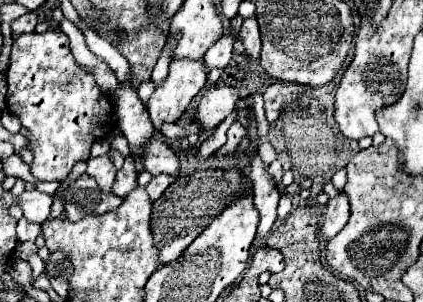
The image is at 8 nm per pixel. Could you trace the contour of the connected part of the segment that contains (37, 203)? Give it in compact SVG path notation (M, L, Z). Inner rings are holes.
M31 189L31 191L23 191L17 199L17 205L23 209L23 217L31 223L43 223L47 221L49 213L51 213L51 203L53 203L53 197L51 195L45 195L37 189Z

